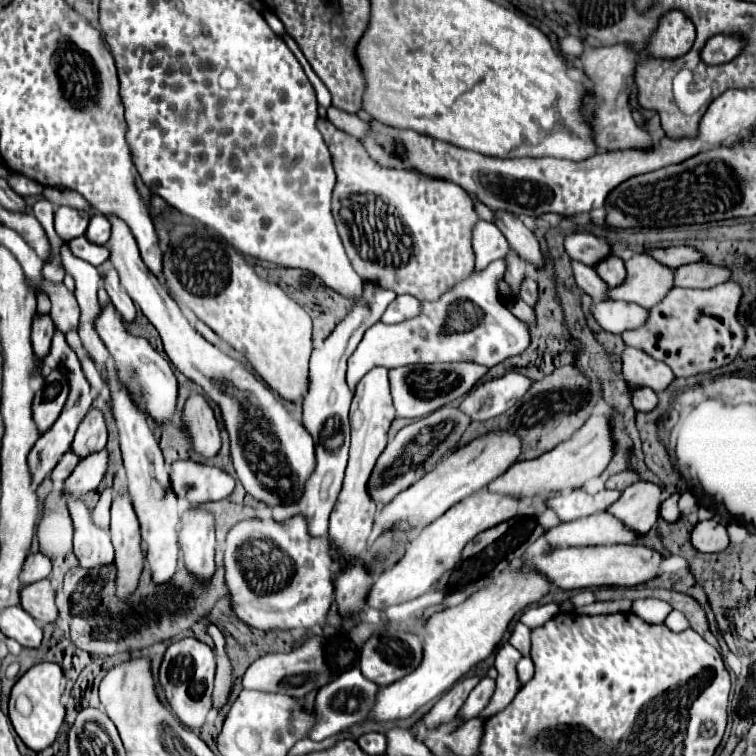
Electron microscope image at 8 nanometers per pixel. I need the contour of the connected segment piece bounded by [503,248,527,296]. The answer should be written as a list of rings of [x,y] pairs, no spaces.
[[[509,248],[507,256],[503,258],[507,262],[507,270],[505,270],[505,280],[511,282],[511,288],[517,296],[517,290],[519,290],[519,282],[525,278],[527,274],[527,262],[523,258],[517,256],[517,252],[513,248]]]

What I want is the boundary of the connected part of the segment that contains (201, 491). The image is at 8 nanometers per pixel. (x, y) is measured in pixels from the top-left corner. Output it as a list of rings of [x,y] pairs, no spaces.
[[[177,460],[171,466],[171,488],[179,500],[189,504],[203,504],[223,500],[233,492],[235,480],[213,466],[191,460]]]

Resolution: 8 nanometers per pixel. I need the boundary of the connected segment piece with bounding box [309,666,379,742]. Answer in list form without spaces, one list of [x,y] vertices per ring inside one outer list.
[[[357,666],[345,670],[343,674],[339,674],[335,680],[331,680],[327,686],[323,686],[317,692],[315,698],[315,724],[309,732],[309,738],[315,742],[321,742],[329,736],[339,734],[341,730],[351,728],[353,724],[357,724],[359,720],[363,720],[363,716],[367,716],[367,712],[371,710],[371,700],[375,700],[375,692],[377,692],[377,684],[367,680],[361,670]]]

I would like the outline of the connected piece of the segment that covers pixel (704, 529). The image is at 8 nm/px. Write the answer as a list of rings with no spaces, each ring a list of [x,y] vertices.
[[[703,520],[693,528],[691,544],[695,550],[705,552],[705,554],[723,552],[729,546],[727,530],[723,524],[715,522],[715,520]]]

